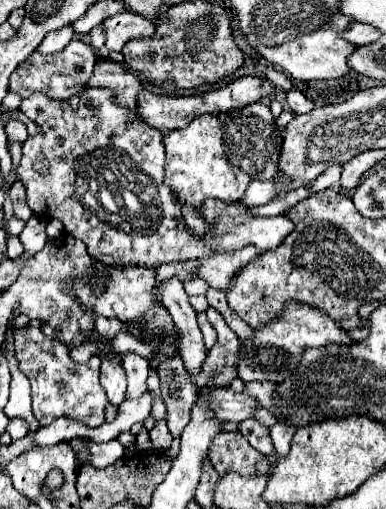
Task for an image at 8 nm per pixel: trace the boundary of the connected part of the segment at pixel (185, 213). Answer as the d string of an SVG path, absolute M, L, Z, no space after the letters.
M256 102L226 114L196 116L186 128L164 136L166 164L164 184L178 194L184 226L190 234L206 234L210 222L202 216L206 198L236 202L244 196L252 180L276 180L276 162L280 160L280 130L270 108Z

